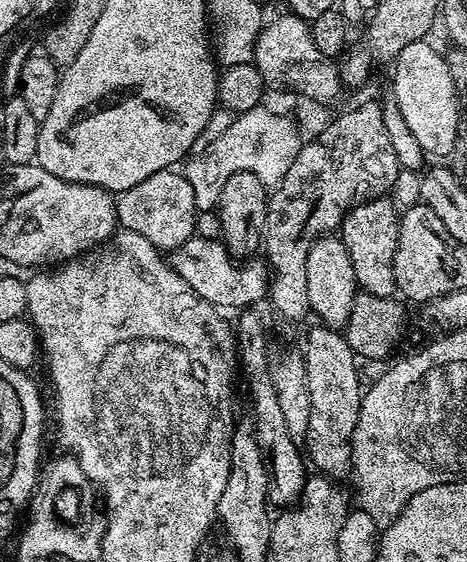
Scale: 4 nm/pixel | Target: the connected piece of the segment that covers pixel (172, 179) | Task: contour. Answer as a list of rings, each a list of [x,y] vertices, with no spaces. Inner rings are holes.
[[[179,170],[149,174],[145,182],[137,182],[137,186],[125,190],[115,201],[115,213],[119,216],[120,229],[149,238],[160,250],[181,246],[181,242],[195,235],[197,209],[193,186],[189,186],[186,175]]]

